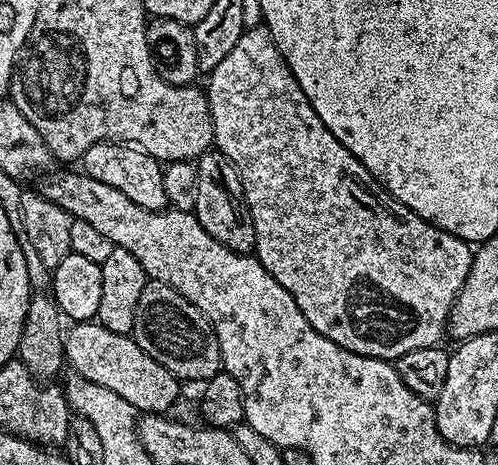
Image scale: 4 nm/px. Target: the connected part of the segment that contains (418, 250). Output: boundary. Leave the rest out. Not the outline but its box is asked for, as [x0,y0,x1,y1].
[204,25,474,362]

